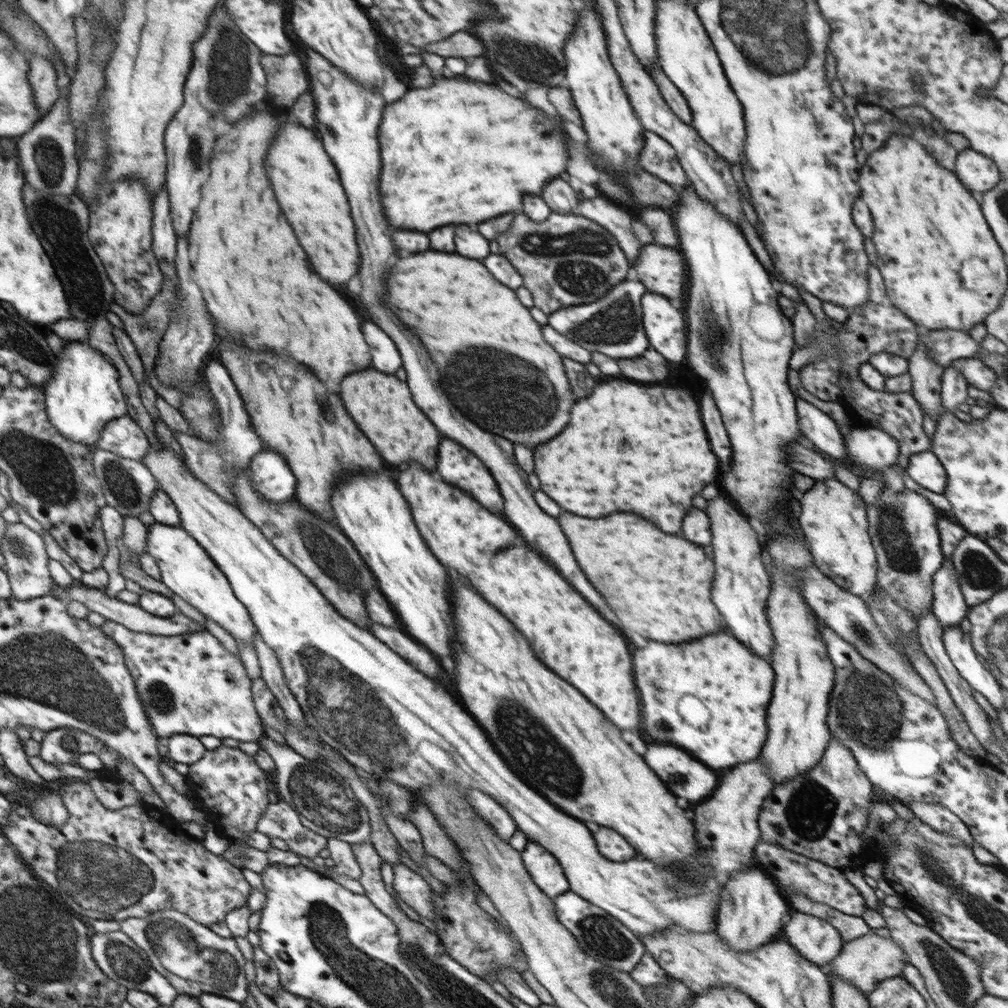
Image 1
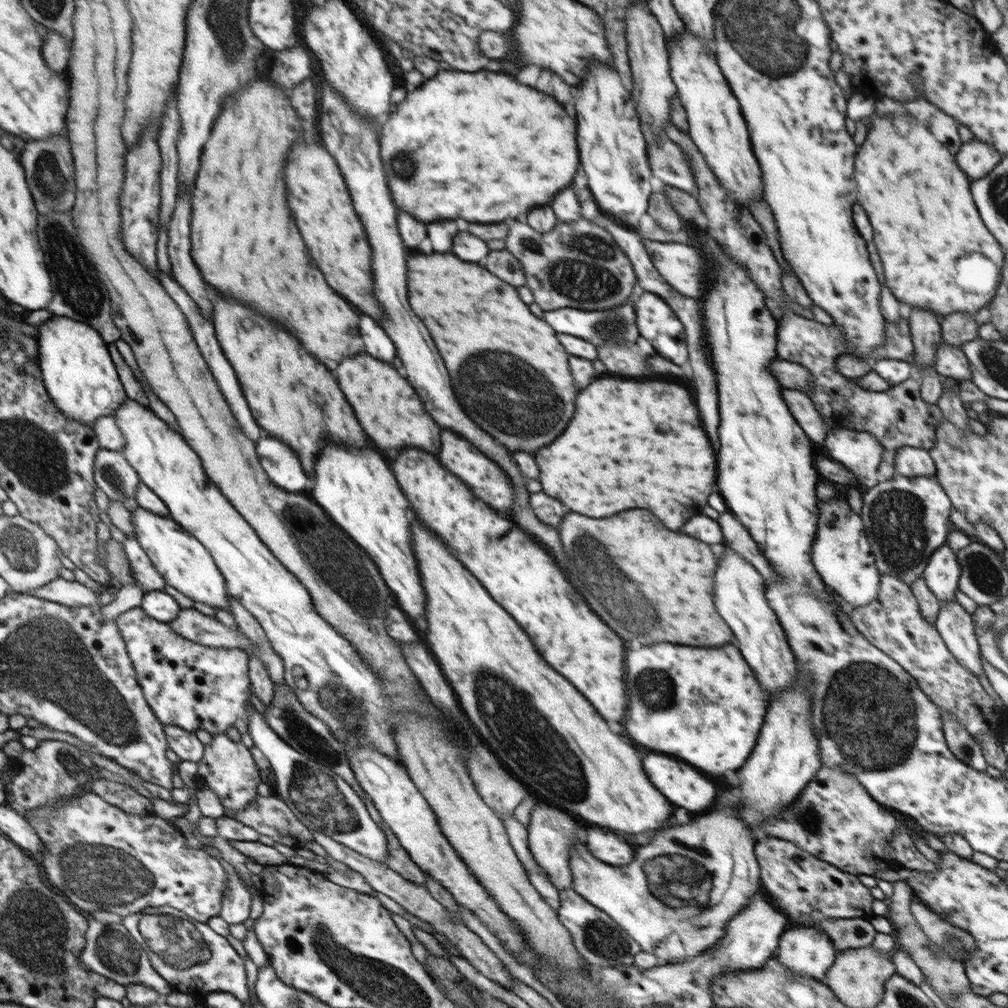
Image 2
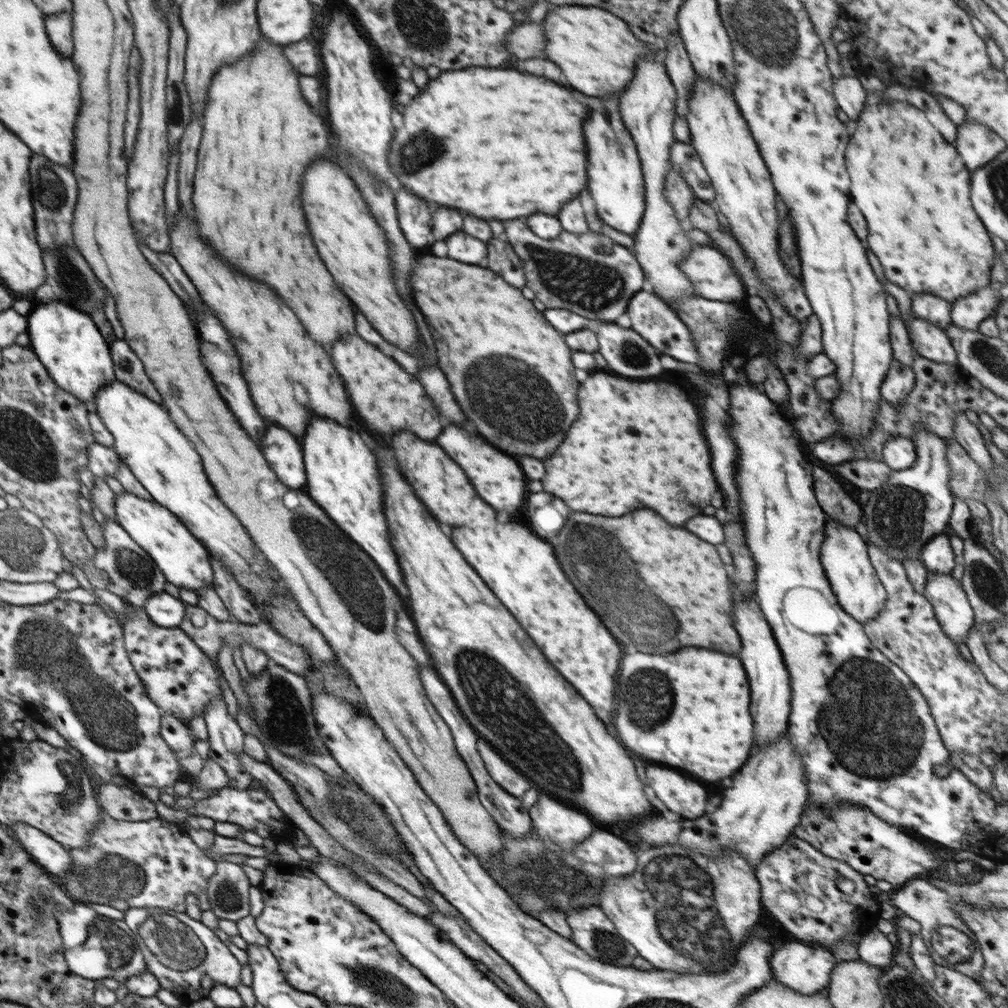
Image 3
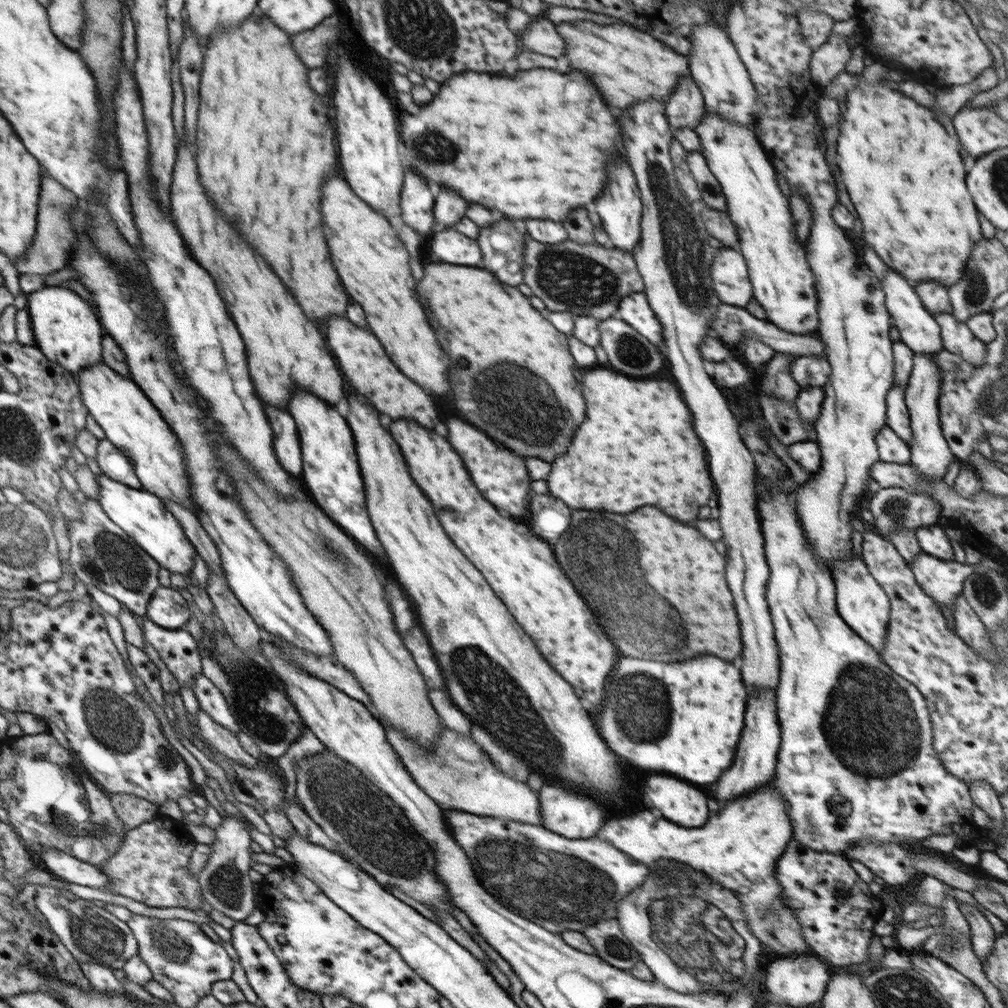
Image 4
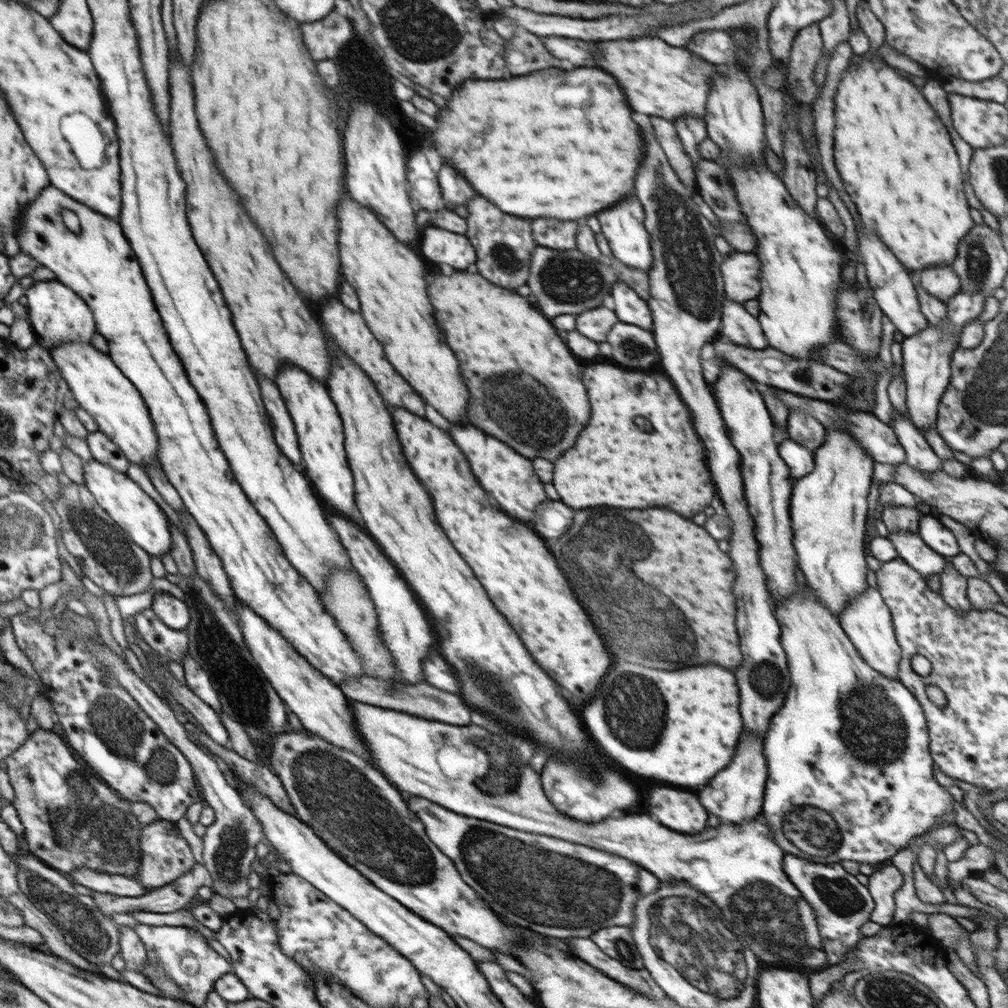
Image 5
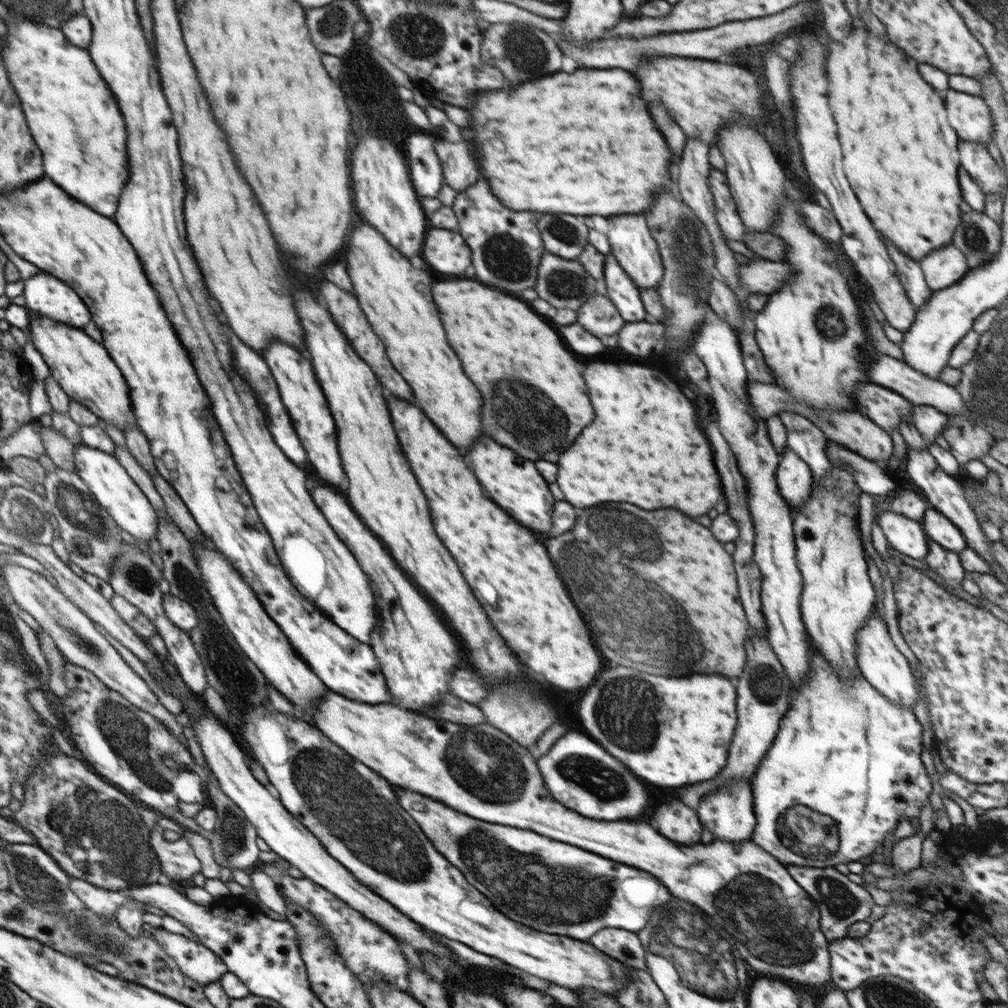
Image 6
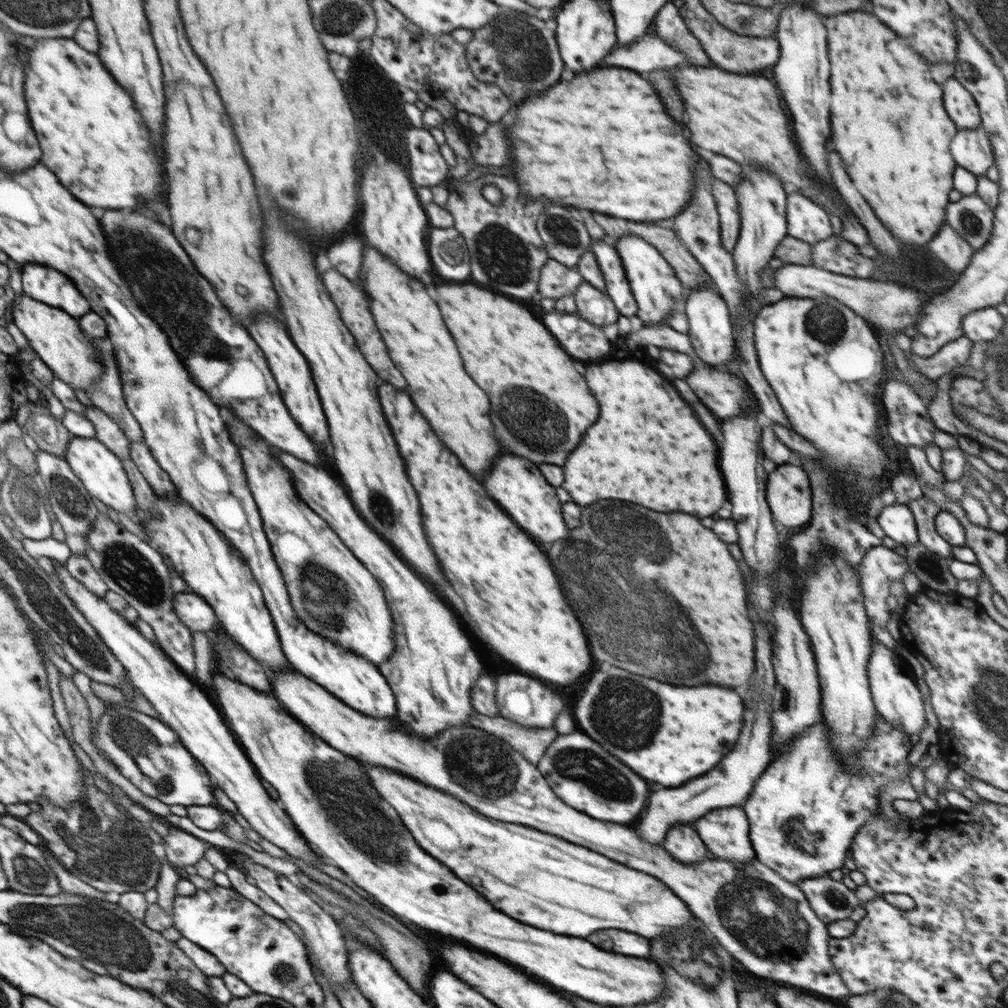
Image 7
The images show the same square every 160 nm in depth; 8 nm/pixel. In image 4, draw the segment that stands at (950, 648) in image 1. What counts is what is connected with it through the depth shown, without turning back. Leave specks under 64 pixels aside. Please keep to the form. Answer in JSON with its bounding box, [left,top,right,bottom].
[910,551,974,610]

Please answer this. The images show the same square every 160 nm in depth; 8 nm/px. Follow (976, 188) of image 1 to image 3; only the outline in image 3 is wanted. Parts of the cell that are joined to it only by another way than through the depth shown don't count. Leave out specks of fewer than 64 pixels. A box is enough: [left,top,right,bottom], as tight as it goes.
[956,120,1007,170]

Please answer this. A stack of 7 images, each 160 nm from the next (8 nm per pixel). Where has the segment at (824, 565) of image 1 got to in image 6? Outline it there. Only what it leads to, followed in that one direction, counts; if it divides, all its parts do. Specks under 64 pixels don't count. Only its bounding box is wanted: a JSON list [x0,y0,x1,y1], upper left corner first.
[855,610,918,707]

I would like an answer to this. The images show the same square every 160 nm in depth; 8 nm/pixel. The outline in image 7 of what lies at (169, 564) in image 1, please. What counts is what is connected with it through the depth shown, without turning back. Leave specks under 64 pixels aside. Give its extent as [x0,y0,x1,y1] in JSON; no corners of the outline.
[65,436,140,521]

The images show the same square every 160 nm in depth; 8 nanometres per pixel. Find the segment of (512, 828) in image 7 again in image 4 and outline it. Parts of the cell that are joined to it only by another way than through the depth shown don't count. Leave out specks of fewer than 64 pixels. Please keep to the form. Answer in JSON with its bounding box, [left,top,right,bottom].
[443,809,648,934]

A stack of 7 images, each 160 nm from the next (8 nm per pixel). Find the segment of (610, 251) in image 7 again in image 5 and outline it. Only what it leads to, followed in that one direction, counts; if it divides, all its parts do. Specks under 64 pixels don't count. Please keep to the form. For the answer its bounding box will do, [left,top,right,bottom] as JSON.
[610,282,653,330]

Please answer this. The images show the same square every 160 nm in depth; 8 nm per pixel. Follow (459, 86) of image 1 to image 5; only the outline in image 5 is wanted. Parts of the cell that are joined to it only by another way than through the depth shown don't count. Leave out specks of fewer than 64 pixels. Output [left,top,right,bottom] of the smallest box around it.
[428,68,644,220]

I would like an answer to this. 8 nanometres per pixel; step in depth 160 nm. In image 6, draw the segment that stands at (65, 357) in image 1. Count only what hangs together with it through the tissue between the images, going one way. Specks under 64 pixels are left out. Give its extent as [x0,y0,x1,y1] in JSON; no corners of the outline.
[24,272,91,329]

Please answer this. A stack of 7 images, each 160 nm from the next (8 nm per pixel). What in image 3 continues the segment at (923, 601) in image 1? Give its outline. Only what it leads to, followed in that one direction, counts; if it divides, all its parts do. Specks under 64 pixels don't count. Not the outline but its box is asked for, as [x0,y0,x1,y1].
[862,426,955,563]

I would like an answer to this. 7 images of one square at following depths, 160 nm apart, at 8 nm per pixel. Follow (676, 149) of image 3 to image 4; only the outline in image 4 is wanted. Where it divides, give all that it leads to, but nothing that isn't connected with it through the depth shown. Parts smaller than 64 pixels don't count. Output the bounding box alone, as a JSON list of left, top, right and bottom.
[687,151,726,213]

